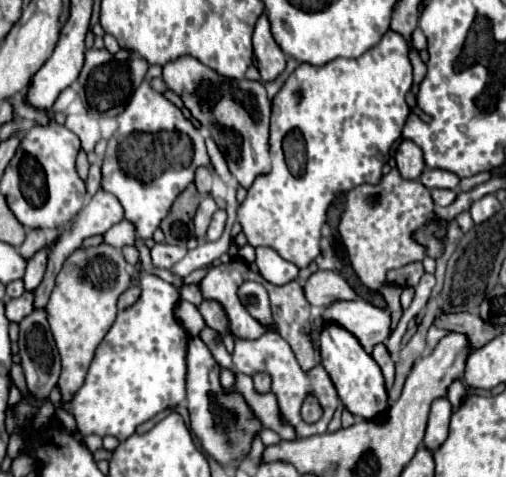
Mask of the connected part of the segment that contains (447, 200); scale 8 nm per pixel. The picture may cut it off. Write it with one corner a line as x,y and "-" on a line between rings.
433,189
431,195
433,195
433,201
435,201
437,207
447,207
447,205
451,205
451,203
455,201
455,197
457,197
457,193
451,191
451,189

